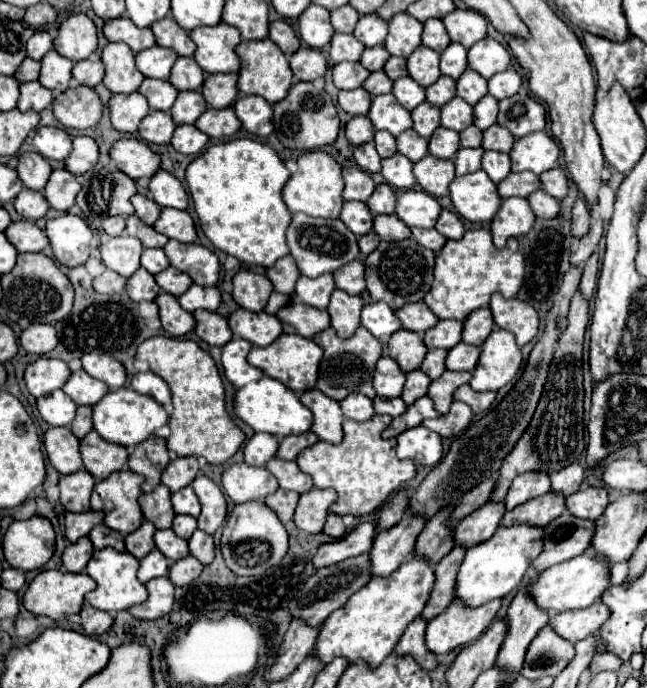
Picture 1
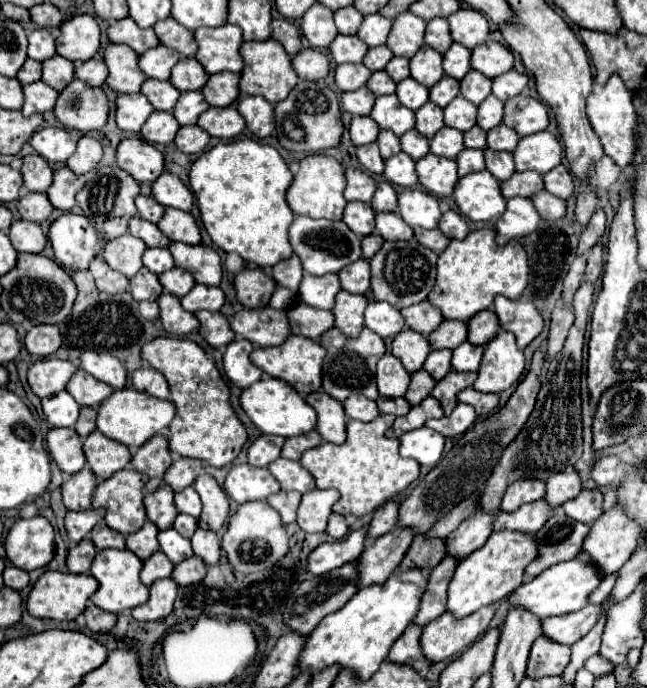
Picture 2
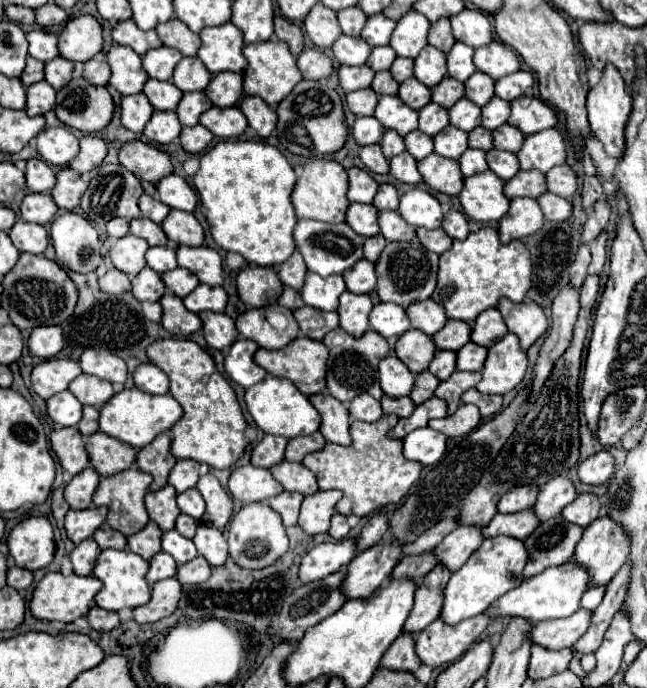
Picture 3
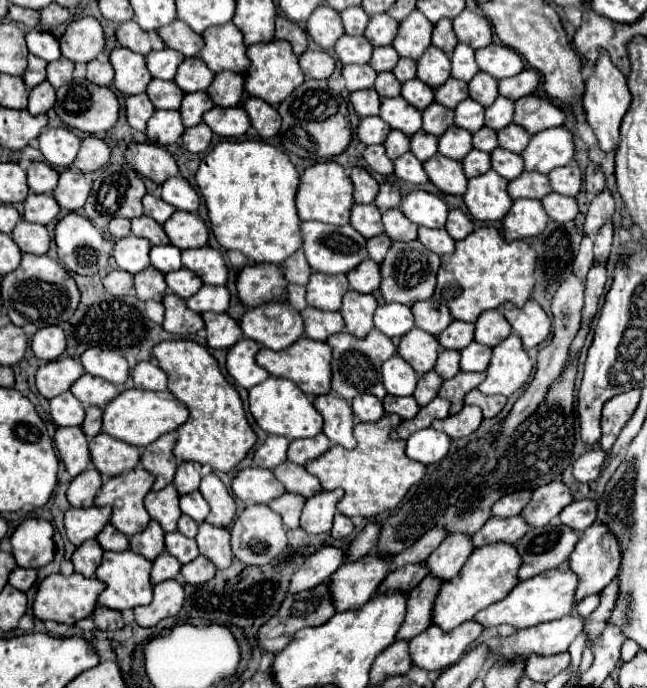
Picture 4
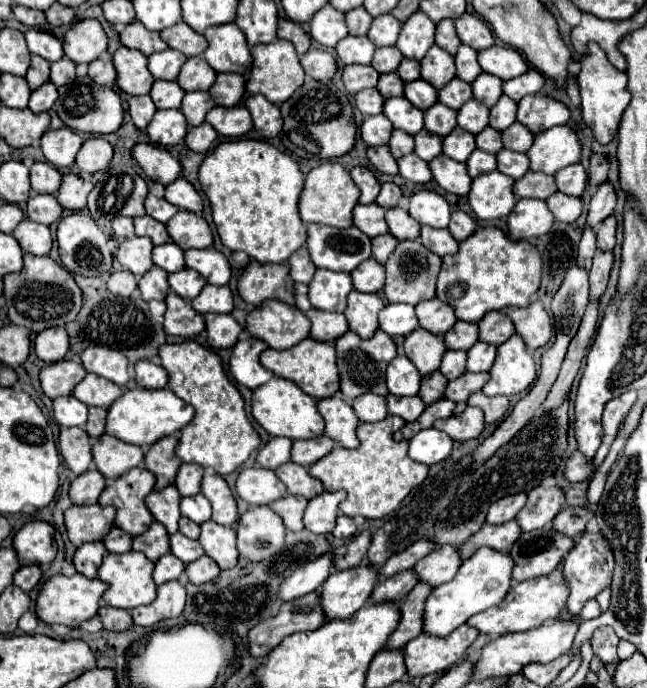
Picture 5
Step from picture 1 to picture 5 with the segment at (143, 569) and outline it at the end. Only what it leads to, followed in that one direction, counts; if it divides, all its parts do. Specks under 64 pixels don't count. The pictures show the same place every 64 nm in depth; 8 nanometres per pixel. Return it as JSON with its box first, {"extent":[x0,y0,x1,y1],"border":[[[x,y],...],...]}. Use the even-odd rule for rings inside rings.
{"extent":[154,554,184,586],"border":[[[164,554],[156,566],[154,566],[154,582],[160,586],[164,582],[170,582],[170,580],[178,580],[178,576],[184,572],[184,562],[178,560],[174,554]]]}

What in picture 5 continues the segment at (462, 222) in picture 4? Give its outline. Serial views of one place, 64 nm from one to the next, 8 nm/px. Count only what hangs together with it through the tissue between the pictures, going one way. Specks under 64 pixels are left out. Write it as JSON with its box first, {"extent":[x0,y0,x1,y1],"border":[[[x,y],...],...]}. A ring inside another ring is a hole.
{"extent":[448,210,476,242],"border":[[[458,210],[458,212],[452,212],[448,230],[450,230],[450,234],[452,234],[458,242],[462,242],[462,240],[466,240],[466,238],[476,230],[476,222],[474,222],[466,212]]]}

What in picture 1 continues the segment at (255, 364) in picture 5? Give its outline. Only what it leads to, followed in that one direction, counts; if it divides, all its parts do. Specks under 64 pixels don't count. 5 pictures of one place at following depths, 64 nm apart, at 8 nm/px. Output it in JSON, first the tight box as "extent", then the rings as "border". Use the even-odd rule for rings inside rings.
{"extent":[222,338,264,388],"border":[[[232,338],[224,348],[222,348],[222,366],[224,366],[224,374],[228,378],[228,382],[234,388],[240,388],[248,382],[260,380],[264,376],[262,370],[254,368],[248,364],[246,356],[250,352],[252,344],[248,344],[248,340],[242,338]]]}

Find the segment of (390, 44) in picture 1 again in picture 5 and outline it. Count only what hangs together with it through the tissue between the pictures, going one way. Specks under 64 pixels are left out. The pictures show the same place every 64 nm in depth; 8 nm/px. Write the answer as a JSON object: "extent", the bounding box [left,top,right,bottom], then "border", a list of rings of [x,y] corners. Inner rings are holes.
{"extent":[396,10,436,60],"border":[[[418,10],[402,24],[396,48],[404,54],[404,58],[422,60],[426,50],[434,44],[434,30],[436,24],[424,12]]]}

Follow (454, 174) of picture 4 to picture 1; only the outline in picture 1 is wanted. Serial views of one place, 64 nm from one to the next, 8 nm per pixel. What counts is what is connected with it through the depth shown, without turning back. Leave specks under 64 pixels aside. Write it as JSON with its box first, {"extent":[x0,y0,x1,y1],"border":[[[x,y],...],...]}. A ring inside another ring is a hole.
{"extent":[414,154,454,198],"border":[[[428,154],[414,164],[414,176],[424,192],[440,198],[448,194],[448,184],[454,180],[454,164]]]}

